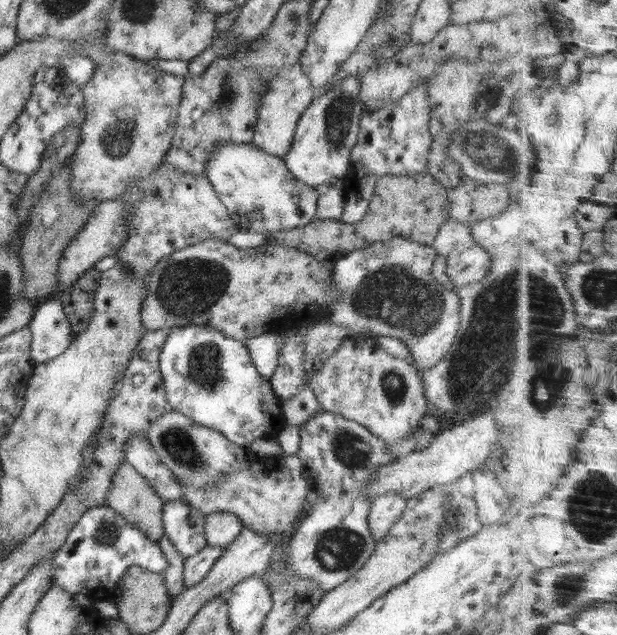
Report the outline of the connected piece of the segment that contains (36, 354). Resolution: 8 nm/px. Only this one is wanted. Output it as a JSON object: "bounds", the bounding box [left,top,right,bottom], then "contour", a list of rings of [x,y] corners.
{"bounds":[27,294,75,365],"contour":[[[55,294],[34,307],[27,326],[32,332],[30,357],[34,365],[46,363],[64,353],[75,336]]]}

